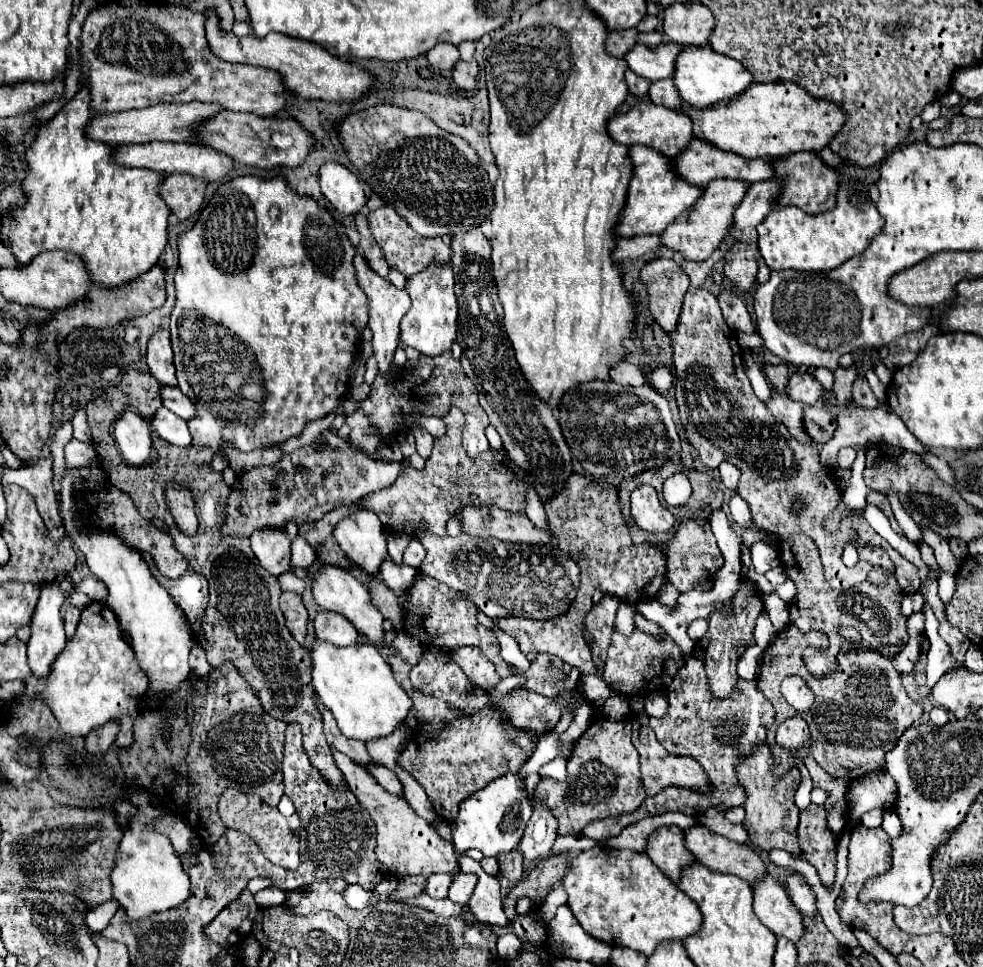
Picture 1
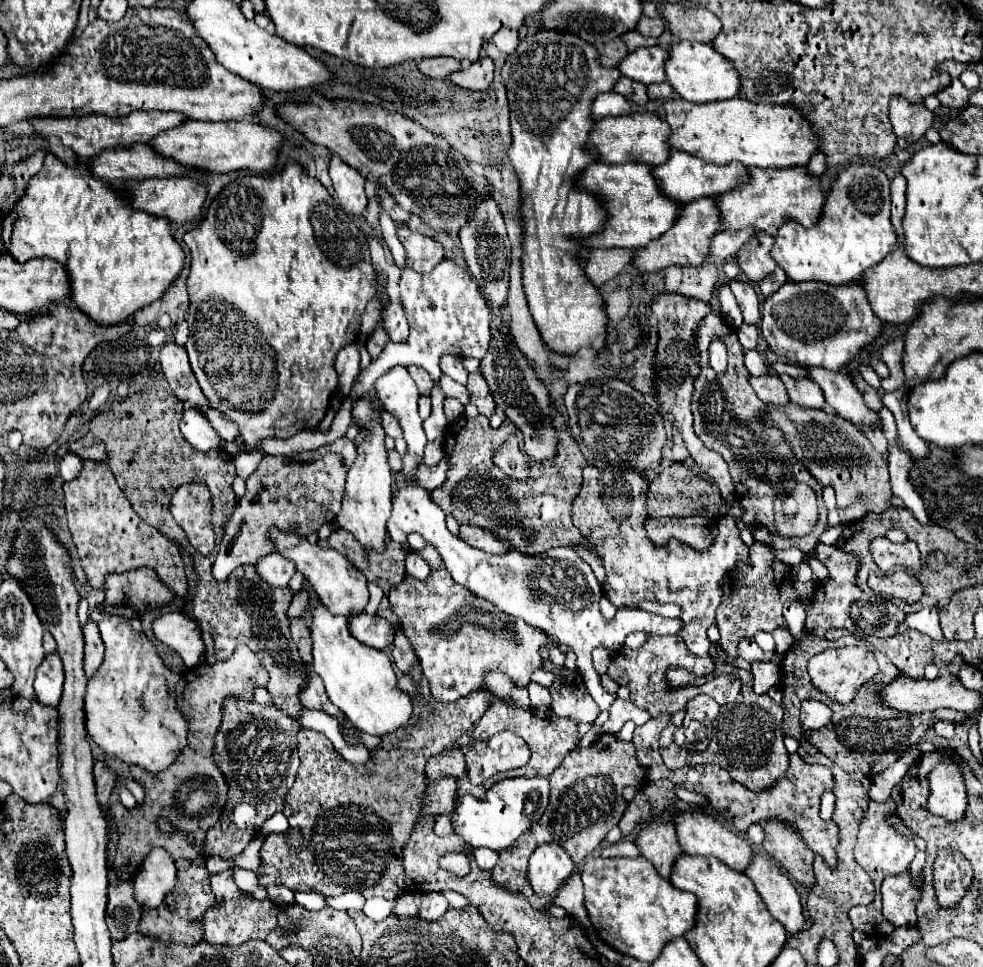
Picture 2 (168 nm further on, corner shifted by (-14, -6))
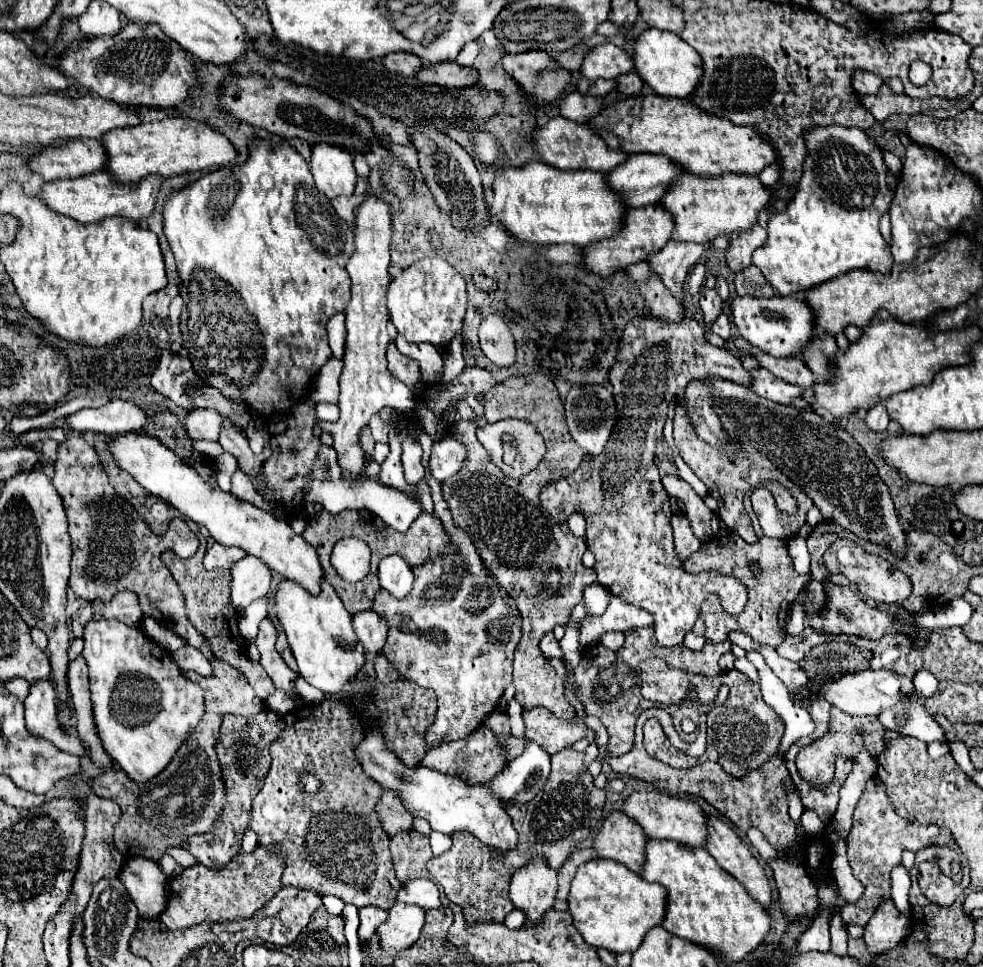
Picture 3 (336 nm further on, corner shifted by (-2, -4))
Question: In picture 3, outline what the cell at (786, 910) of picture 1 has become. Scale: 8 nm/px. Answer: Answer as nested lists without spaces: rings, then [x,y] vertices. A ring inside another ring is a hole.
[[[710,818],[710,834],[708,834],[708,844],[706,844],[706,850],[716,858],[716,862],[728,872],[732,874],[746,890],[748,894],[760,902],[762,908],[770,908],[772,906],[772,888],[770,888],[770,882],[764,874],[764,868],[758,864],[758,860],[752,856],[750,848],[746,846],[746,842],[740,840],[740,836],[726,824],[722,822],[720,818]]]

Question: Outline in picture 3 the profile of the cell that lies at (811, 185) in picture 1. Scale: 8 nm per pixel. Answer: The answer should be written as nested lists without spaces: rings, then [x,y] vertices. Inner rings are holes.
[[[682,174],[662,198],[662,206],[674,214],[674,240],[706,242],[716,236],[750,230],[758,224],[760,214],[772,206],[772,200],[772,188],[766,188],[758,176],[720,174],[718,178],[694,178],[694,174]]]

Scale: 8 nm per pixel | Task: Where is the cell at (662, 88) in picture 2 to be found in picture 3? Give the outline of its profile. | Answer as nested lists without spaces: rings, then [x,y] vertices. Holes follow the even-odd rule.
[[[630,72],[630,74],[620,76],[616,82],[618,82],[618,90],[624,92],[626,96],[636,96],[644,88],[644,82],[642,82],[642,78],[636,72]]]

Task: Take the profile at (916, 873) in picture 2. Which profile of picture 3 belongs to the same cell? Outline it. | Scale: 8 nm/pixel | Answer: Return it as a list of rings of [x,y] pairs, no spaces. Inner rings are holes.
[[[896,866],[892,870],[892,900],[896,908],[910,916],[910,904],[908,904],[908,890],[910,890],[910,876],[904,866]]]

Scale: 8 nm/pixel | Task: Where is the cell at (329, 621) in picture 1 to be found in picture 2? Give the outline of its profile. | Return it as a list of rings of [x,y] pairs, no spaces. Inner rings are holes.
[[[362,612],[350,620],[350,632],[354,632],[356,640],[360,640],[362,644],[384,650],[394,642],[396,626],[376,614],[372,616]]]

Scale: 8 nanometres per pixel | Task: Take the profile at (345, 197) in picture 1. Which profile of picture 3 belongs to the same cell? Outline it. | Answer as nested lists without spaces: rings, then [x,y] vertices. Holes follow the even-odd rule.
[[[316,144],[312,148],[310,170],[314,174],[316,188],[330,200],[336,196],[352,196],[356,186],[356,170],[352,154],[330,144]]]

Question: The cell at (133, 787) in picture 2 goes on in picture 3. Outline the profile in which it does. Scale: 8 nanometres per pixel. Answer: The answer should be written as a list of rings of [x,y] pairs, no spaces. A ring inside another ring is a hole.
[[[36,680],[30,684],[30,692],[24,700],[24,708],[26,708],[26,726],[32,734],[48,738],[60,750],[70,752],[78,758],[88,756],[88,750],[80,738],[66,736],[58,728],[56,692],[54,692],[50,680]]]

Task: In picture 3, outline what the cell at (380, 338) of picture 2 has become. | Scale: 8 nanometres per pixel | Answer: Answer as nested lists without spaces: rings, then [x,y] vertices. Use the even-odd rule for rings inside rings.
[[[368,198],[356,210],[356,230],[354,230],[356,250],[346,264],[346,270],[352,280],[352,300],[346,308],[346,352],[344,352],[344,370],[340,378],[340,418],[336,422],[316,420],[315,425],[334,436],[334,450],[338,454],[338,464],[342,468],[342,478],[364,478],[368,464],[368,454],[360,446],[360,432],[368,426],[370,418],[384,406],[402,410],[406,416],[416,416],[426,428],[432,440],[436,440],[440,418],[426,406],[414,400],[414,392],[398,382],[386,370],[386,346],[392,340],[388,334],[388,310],[386,310],[386,286],[390,282],[390,212],[388,206],[378,198]]]

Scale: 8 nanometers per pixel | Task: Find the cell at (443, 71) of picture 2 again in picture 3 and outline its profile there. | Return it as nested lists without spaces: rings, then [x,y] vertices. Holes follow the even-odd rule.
[[[394,52],[384,58],[384,66],[400,76],[416,76],[422,70],[422,60],[410,52]]]

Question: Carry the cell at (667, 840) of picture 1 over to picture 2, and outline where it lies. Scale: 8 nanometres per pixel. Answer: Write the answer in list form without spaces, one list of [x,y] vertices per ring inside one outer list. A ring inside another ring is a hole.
[[[650,822],[644,826],[636,836],[636,846],[640,856],[650,860],[662,878],[670,876],[676,856],[682,854],[678,838],[674,836],[674,826],[664,822]]]

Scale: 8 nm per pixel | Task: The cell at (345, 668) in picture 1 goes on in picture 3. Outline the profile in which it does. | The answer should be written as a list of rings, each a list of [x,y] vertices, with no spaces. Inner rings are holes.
[[[282,580],[276,592],[276,616],[288,636],[288,644],[298,662],[298,674],[328,696],[342,692],[344,684],[356,680],[366,662],[366,652],[352,630],[352,616],[342,606],[334,588],[324,582],[318,596],[310,596],[300,584]]]

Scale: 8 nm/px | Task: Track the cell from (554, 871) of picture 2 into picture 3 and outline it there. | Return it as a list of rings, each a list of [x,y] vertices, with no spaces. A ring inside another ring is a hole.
[[[532,858],[526,866],[514,870],[510,880],[510,898],[516,908],[528,914],[526,924],[538,924],[556,898],[558,872],[546,866],[546,858]]]

